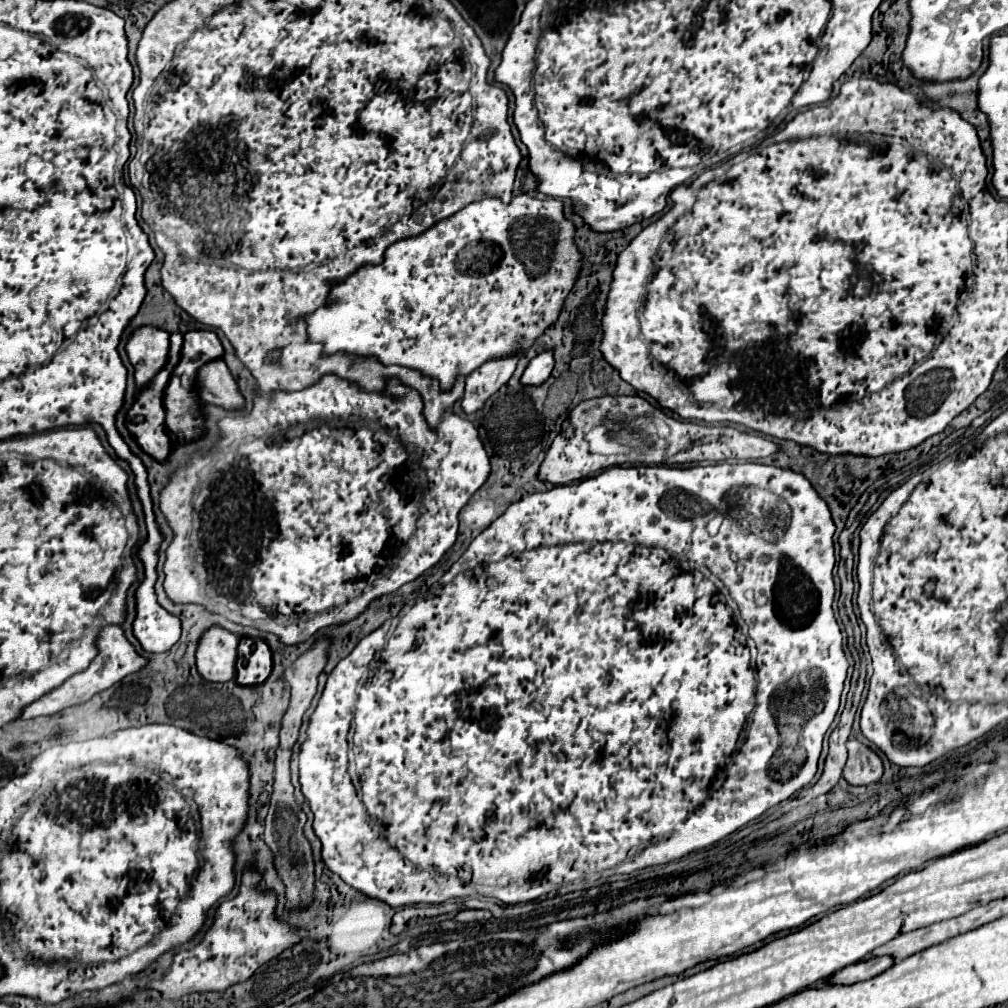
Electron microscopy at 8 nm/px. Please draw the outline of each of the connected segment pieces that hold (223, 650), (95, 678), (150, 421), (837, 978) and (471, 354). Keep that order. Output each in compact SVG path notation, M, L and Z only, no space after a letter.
M212 627L200 639L196 651L196 667L202 679L226 683L236 677L236 657L240 639L220 627Z
M108 625L102 629L102 633L98 633L98 655L94 657L94 661L80 673L76 673L74 677L70 677L70 681L66 681L66 685L60 685L58 689L52 689L50 693L42 695L38 701L26 705L26 709L18 715L18 719L34 719L34 717L42 717L42 715L54 715L66 707L78 705L88 701L90 697L94 697L96 693L112 687L114 683L118 683L120 679L124 679L130 673L136 673L138 669L142 669L146 665L146 659L140 657L134 647L128 643L128 639L124 637L122 629L118 625Z
M179 332L172 333L170 335L170 348L168 353L168 361L164 367L162 367L162 373L160 377L154 377L154 381L150 381L150 385L146 385L146 389L138 389L136 391L136 399L132 403L132 407L128 409L128 415L126 415L126 429L130 431L130 435L136 439L136 443L148 453L152 455L154 459L158 461L164 461L172 449L172 443L170 443L170 437L166 433L166 425L164 425L164 407L162 407L162 395L164 395L164 389L172 377L174 367L180 360L180 351L182 349L183 335Z
M872 957L866 961L858 961L858 965L850 965L850 969L842 969L842 973L834 973L828 977L830 985L854 985L866 979L876 977L892 965L892 957Z
M524 193L516 195L508 205L504 205L496 197L482 199L482 201L470 203L468 207L458 211L454 217L440 221L438 225L434 225L426 233L394 243L392 247L388 247L384 261L380 265L366 265L366 267L358 269L354 275L350 275L350 279L346 279L344 283L334 285L332 293L330 293L330 297L334 297L334 299L330 299L330 303L326 307L320 307L320 309L316 309L316 313L306 317L308 333L310 333L312 341L324 343L326 353L346 351L346 353L356 353L356 355L364 355L364 357L378 357L384 365L406 365L406 367L422 371L424 375L436 377L440 381L442 389L450 389L458 375L466 377L468 373L478 369L478 365L486 363L488 359L504 357L504 355L510 355L518 349L522 349L522 351L530 349L532 343L558 319L562 303L564 303L566 295L570 293L570 289L574 287L574 281L578 277L580 259L582 257L574 245L574 223L564 219L560 201L536 201Z

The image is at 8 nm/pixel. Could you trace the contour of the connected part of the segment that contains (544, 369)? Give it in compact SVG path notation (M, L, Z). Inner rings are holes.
M542 351L534 359L530 359L530 363L522 375L522 383L524 385L540 385L542 381L546 381L550 377L552 367L554 367L554 353Z

